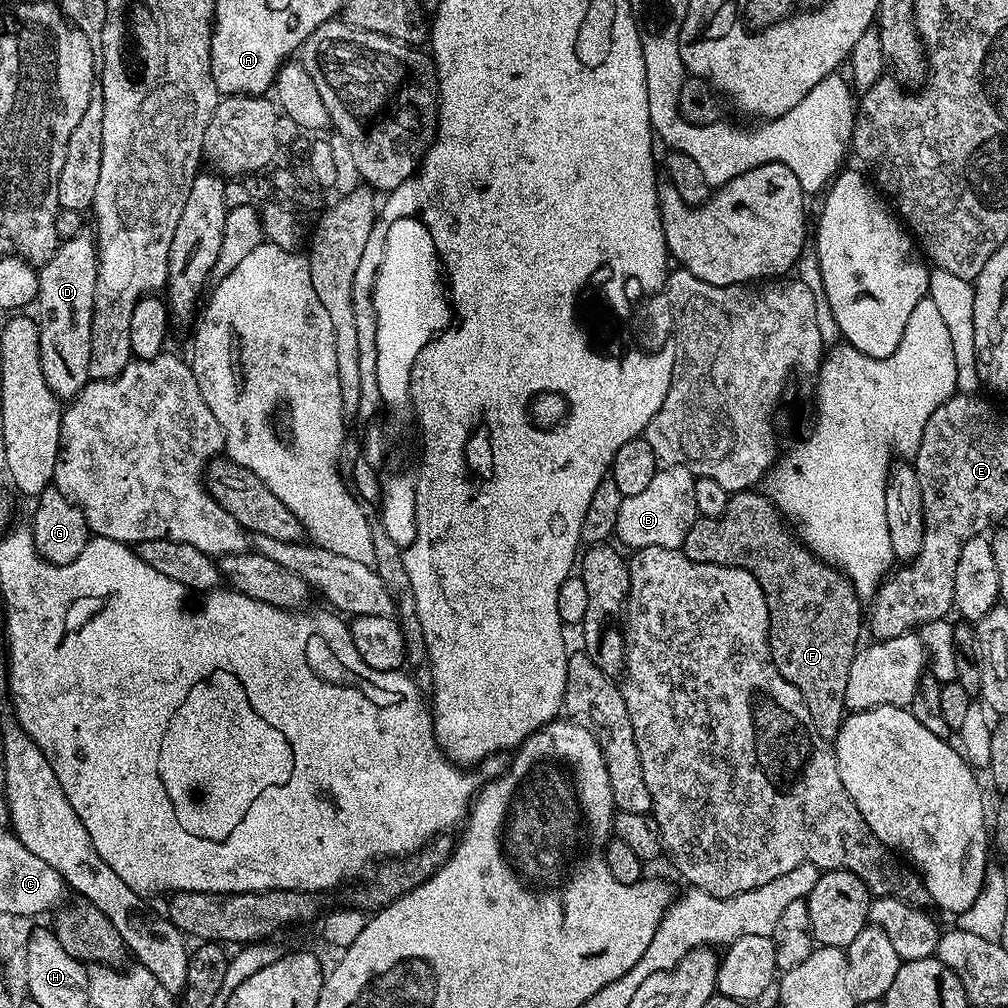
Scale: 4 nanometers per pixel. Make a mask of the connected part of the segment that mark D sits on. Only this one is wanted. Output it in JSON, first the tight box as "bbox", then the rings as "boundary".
{"bbox":[34,230,98,402],"boundary":[[[81,230],[74,238],[61,240],[56,253],[38,268],[38,290],[34,308],[40,311],[40,365],[46,386],[61,401],[71,402],[89,382],[90,334],[94,290],[98,282],[96,237]]]}

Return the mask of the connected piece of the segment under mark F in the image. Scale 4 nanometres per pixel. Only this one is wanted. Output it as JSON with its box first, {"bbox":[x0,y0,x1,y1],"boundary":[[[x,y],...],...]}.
{"bbox":[682,490,862,742],"boundary":[[[749,490],[747,492],[734,492],[729,495],[728,505],[721,516],[706,517],[700,516],[694,526],[690,526],[690,530],[684,539],[682,549],[687,556],[694,562],[706,562],[707,564],[717,564],[718,566],[730,566],[731,568],[744,568],[750,574],[754,574],[754,578],[758,578],[758,586],[762,586],[762,594],[766,598],[766,606],[768,607],[768,648],[772,652],[772,661],[778,670],[778,674],[782,674],[782,678],[786,678],[786,682],[790,682],[798,690],[798,694],[802,694],[802,698],[806,702],[806,710],[810,710],[810,722],[814,722],[814,730],[818,730],[818,734],[822,739],[829,742],[835,741],[836,735],[840,733],[840,725],[846,719],[846,678],[850,678],[850,662],[854,662],[858,649],[861,647],[860,641],[860,624],[862,628],[862,616],[860,620],[860,604],[862,598],[854,590],[854,586],[848,581],[848,577],[838,568],[820,559],[812,552],[809,552],[807,546],[801,541],[795,531],[786,523],[780,511],[772,505],[772,501],[767,495],[760,490]]]}

